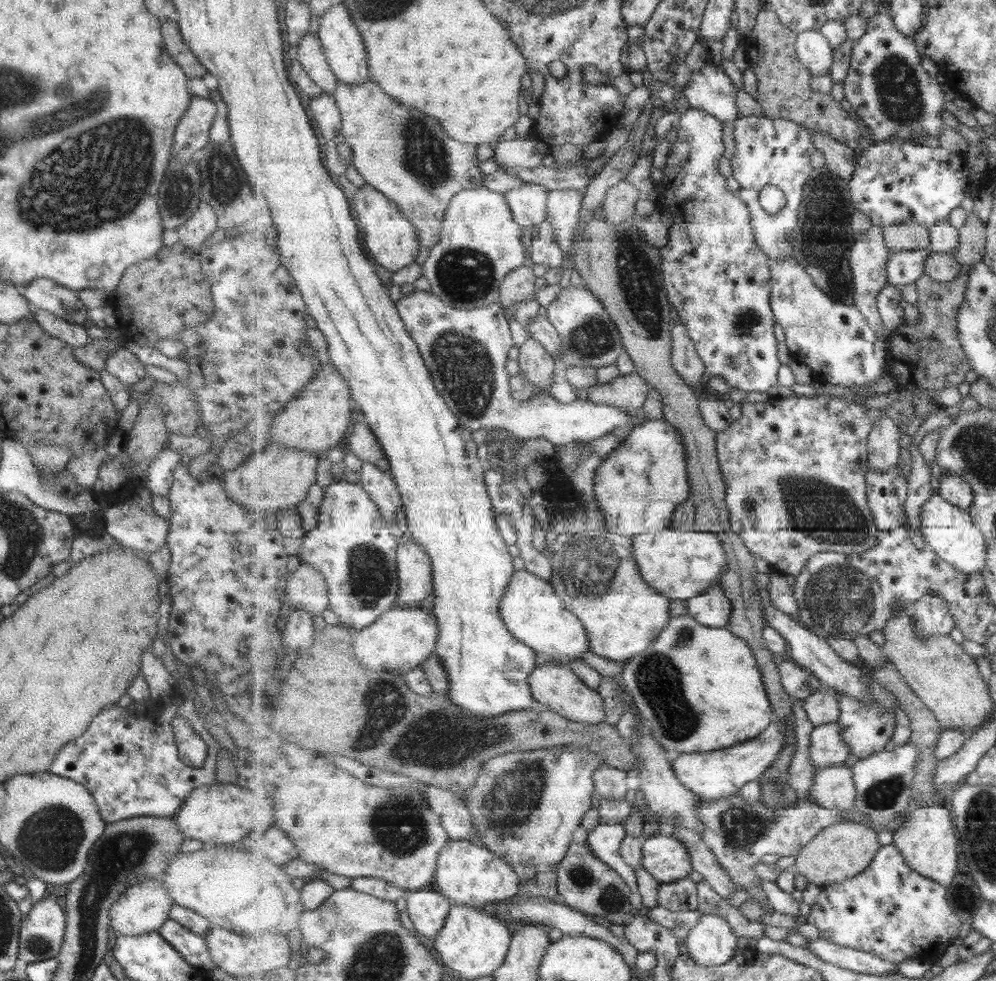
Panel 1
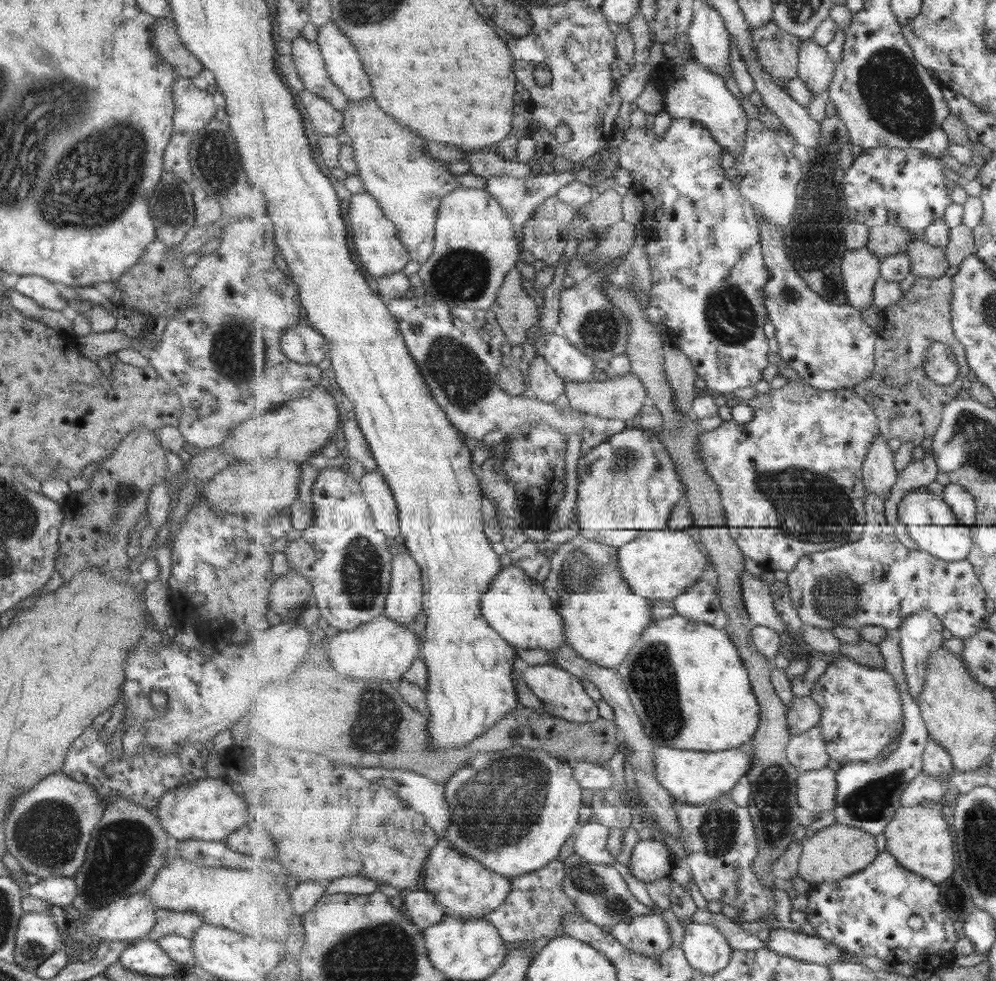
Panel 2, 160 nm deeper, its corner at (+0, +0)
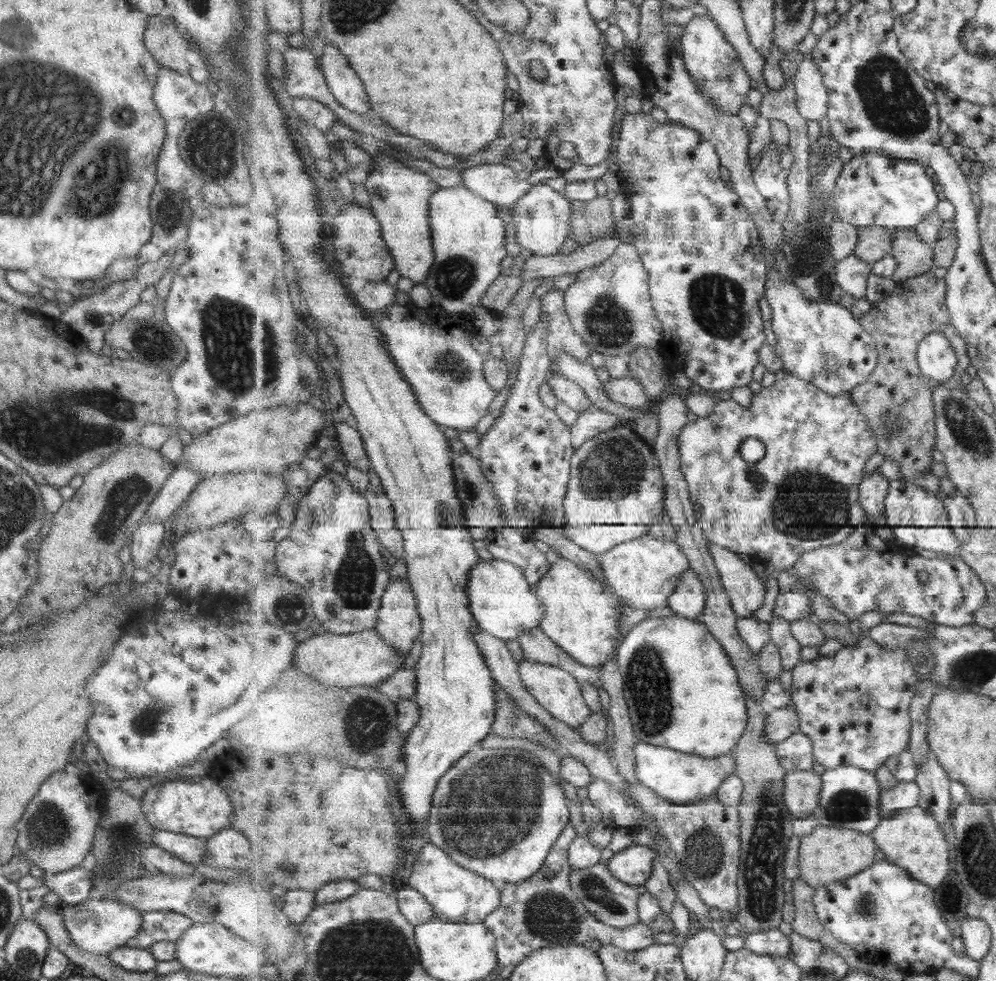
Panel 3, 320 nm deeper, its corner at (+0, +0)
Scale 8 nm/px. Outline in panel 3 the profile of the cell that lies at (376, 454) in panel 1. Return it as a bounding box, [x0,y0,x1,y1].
[335,420,372,472]

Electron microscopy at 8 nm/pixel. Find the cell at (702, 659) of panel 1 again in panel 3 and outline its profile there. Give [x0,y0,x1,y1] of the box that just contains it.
[616,615,749,758]

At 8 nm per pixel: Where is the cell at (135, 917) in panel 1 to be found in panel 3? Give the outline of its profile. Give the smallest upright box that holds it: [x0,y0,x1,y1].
[62,899,141,955]

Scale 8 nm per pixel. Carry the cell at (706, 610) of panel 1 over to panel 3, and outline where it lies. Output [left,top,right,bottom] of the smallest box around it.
[668,569,707,619]

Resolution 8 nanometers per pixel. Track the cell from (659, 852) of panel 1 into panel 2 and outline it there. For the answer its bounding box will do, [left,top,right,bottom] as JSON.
[628,838,674,883]

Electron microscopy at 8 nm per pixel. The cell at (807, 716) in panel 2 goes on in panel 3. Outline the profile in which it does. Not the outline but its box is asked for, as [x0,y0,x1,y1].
[766,706,801,745]

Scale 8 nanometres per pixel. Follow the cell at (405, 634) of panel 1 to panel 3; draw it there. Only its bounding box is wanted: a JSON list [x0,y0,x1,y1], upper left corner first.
[296,630,405,688]

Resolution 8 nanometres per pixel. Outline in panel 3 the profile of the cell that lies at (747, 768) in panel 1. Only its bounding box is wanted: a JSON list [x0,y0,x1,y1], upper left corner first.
[634,741,736,805]

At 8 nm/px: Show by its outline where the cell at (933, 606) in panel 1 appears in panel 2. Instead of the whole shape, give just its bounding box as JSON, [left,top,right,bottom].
[895,610,945,699]

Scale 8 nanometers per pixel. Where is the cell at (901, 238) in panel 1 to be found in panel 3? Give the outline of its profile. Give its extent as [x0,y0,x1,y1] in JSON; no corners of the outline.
[854,225,893,264]

